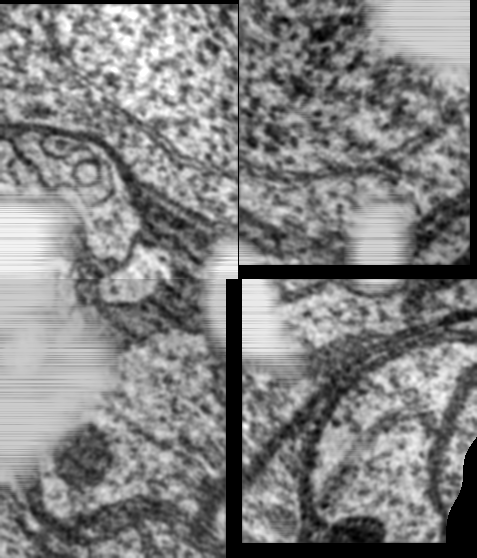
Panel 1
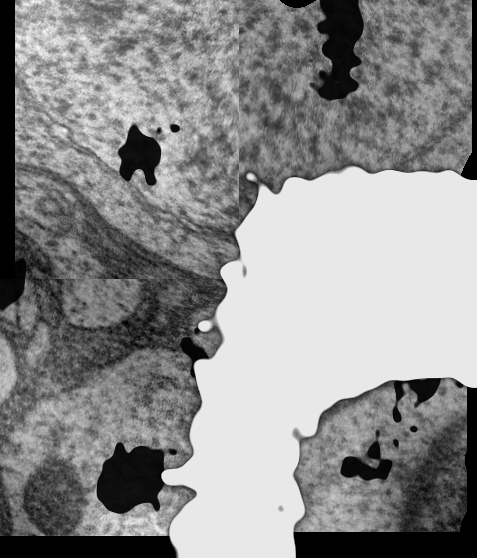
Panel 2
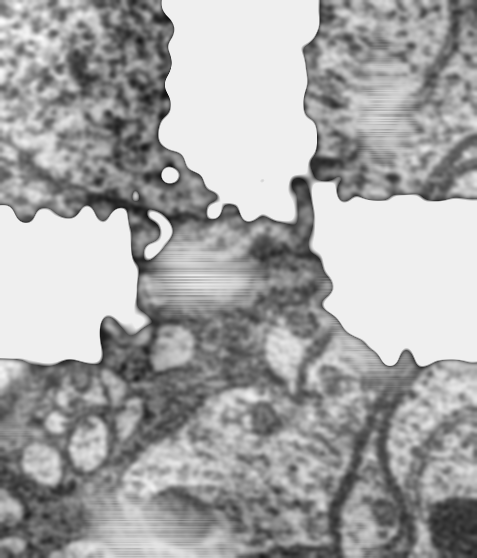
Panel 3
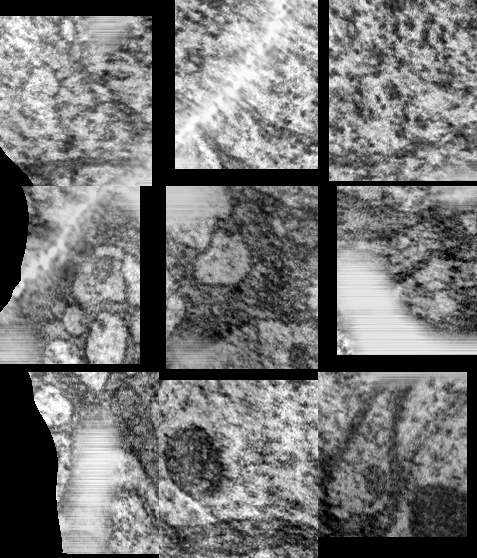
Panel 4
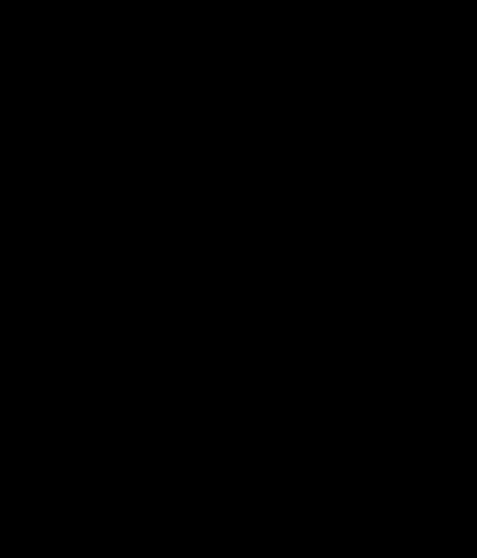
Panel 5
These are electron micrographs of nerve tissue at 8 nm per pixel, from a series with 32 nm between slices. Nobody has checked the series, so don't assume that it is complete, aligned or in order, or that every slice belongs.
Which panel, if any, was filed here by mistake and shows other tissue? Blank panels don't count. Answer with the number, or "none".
none

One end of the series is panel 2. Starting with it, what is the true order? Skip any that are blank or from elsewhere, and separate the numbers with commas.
2, 1, 4, 3

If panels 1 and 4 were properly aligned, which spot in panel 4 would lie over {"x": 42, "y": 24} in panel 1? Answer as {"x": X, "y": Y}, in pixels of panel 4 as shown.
{"x": 72, "y": 61}

